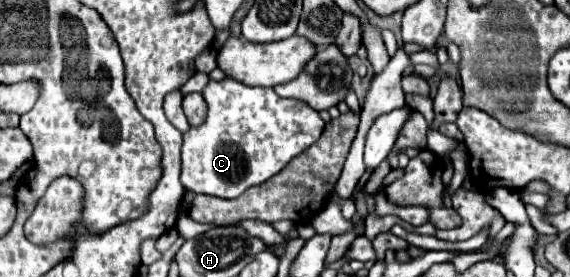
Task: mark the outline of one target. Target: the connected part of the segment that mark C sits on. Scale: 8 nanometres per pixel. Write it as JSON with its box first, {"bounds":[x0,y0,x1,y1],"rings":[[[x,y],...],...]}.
{"bounds":[181,78,325,198],"rings":[[[223,78],[219,82],[211,80],[201,94],[209,108],[207,118],[201,126],[189,128],[183,134],[183,148],[181,148],[181,184],[185,190],[193,194],[237,198],[247,188],[259,186],[271,176],[275,176],[279,170],[283,170],[283,166],[289,160],[293,160],[305,148],[317,142],[325,128],[325,122],[321,120],[319,112],[311,110],[307,104],[299,100],[279,98],[273,92],[273,88],[253,88],[231,78]]]}

